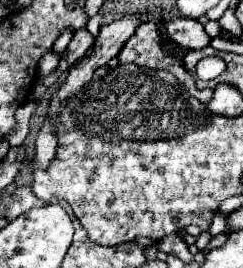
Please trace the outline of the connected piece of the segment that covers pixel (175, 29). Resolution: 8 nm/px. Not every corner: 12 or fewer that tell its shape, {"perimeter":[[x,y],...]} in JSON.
{"perimeter":[[193,18],[165,24],[171,42],[189,50],[205,48],[211,36]]}

